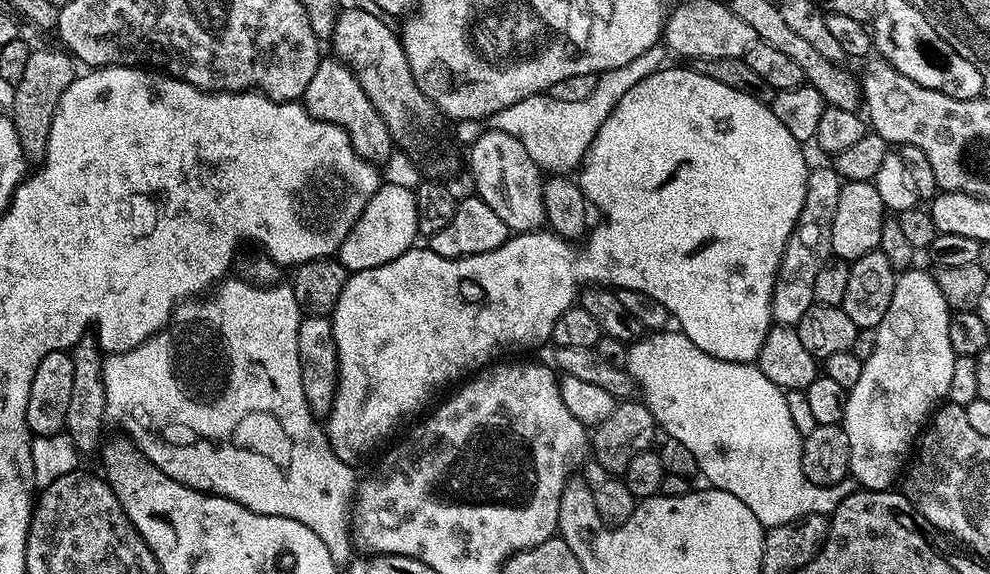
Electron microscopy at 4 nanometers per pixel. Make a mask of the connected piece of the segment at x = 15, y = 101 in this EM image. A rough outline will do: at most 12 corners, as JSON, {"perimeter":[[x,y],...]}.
{"perimeter":[[33,47],[10,115],[43,161],[58,102],[78,75],[67,51]]}

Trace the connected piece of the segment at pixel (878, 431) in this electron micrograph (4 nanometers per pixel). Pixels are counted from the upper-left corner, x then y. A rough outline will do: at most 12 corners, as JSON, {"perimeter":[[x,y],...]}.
{"perimeter":[[897,275],[848,389],[848,471],[883,492],[950,390],[935,275]]}

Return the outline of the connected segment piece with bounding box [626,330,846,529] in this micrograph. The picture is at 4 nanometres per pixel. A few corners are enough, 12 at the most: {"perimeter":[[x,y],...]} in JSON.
{"perimeter":[[679,330],[629,347],[657,425],[765,529],[831,514],[785,389]]}

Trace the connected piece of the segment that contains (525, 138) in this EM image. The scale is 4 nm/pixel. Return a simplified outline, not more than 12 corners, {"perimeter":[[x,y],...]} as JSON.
{"perimeter":[[657,46],[599,73],[582,102],[522,98],[489,127],[526,146],[545,173],[575,173],[602,122],[642,78]]}

